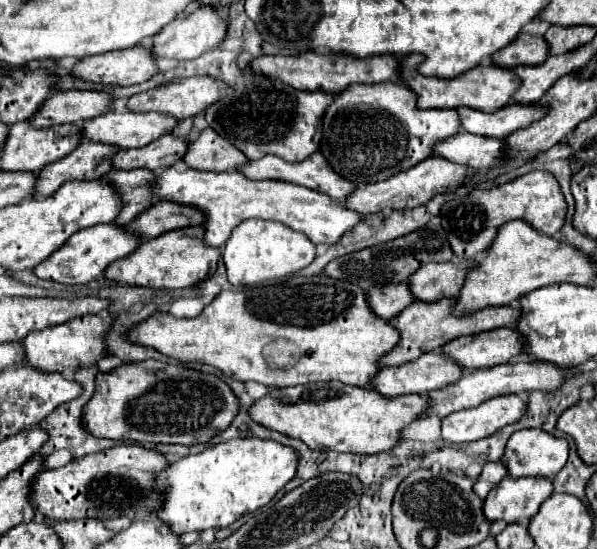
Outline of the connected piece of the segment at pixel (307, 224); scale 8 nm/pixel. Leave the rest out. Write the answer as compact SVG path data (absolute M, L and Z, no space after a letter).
M174 167L162 169L152 185L152 201L174 201L178 205L200 209L204 213L204 243L210 247L222 247L228 241L232 229L250 217L280 221L294 231L304 233L314 245L334 245L344 231L362 221L360 215L352 213L338 201L330 201L330 197L324 193L314 193L312 189L288 181L254 181L244 177L240 171L214 173L196 169L176 171Z

